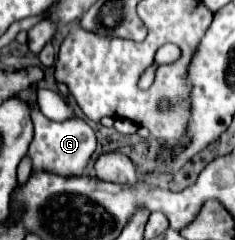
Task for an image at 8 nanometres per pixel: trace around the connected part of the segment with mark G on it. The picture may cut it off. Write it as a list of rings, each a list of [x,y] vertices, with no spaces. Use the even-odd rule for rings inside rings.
[[[33,86],[17,92],[17,98],[21,98],[31,108],[31,120],[35,126],[35,136],[33,136],[33,142],[27,152],[27,158],[31,158],[31,172],[51,172],[51,174],[57,174],[63,178],[85,174],[87,164],[97,148],[97,136],[95,136],[93,128],[81,118],[67,120],[67,122],[53,122],[53,120],[45,118],[39,112],[37,92]]]

